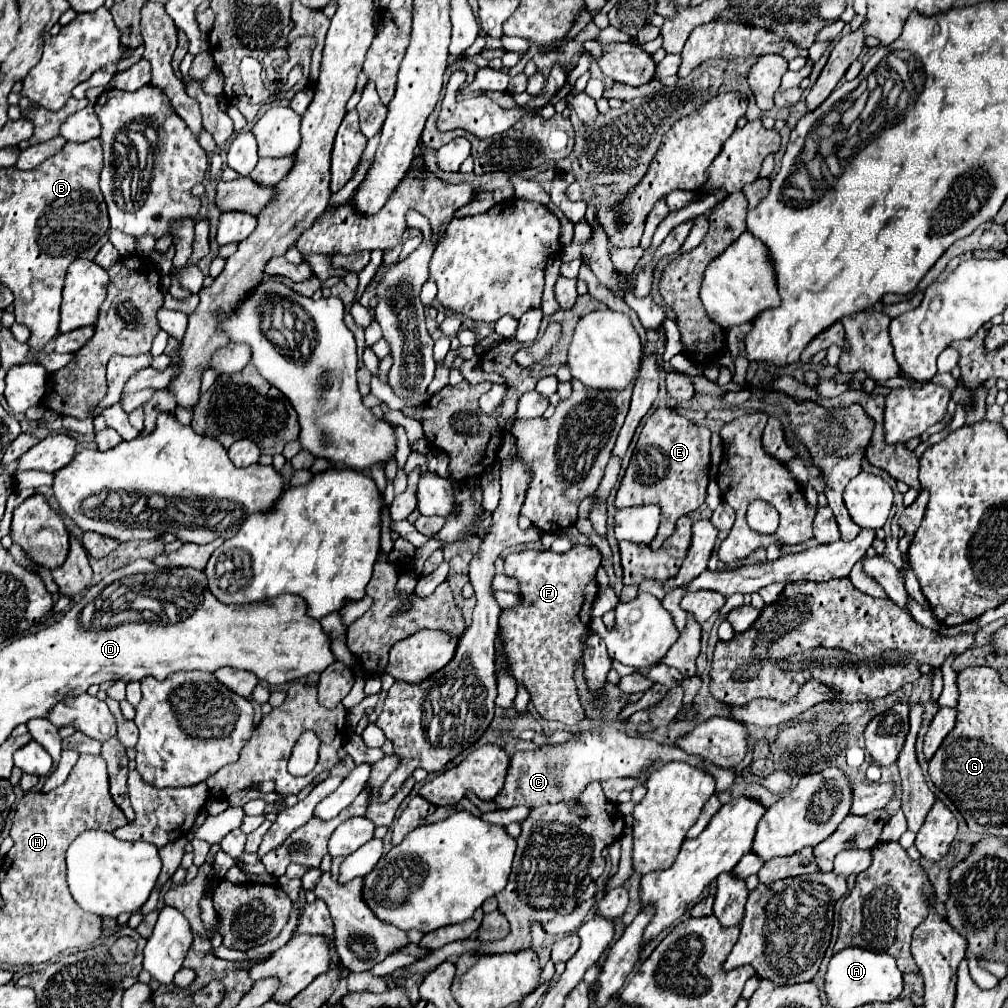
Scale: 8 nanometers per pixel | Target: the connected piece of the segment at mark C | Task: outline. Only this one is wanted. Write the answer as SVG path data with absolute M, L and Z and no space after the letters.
M596 723L590 729L580 729L574 733L572 739L566 743L554 743L538 747L536 751L520 751L510 759L508 775L504 789L496 795L496 803L502 809L510 809L516 805L526 805L530 809L540 807L544 803L554 805L556 801L562 801L578 813L578 817L586 817L586 809L578 805L578 797L582 789L590 781L606 781L616 777L640 777L642 771L648 767L666 765L670 761L684 761L688 765L694 765L698 769L704 769L716 779L716 793L730 791L736 771L734 769L722 769L716 765L706 763L698 755L688 755L682 749L674 745L658 745L654 739L646 737L630 737L622 727L610 725L610 723Z

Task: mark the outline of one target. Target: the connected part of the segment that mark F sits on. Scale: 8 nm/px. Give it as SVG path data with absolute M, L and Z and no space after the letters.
M572 545L572 549L566 553L520 551L510 553L504 561L506 575L514 577L520 585L520 603L514 609L504 609L500 613L500 637L502 651L506 655L506 671L516 679L518 685L528 689L530 701L542 719L554 719L564 725L578 725L584 721L584 707L574 683L574 671L576 663L582 661L584 641L590 635L590 609L598 595L598 555L598 549L590 545Z

